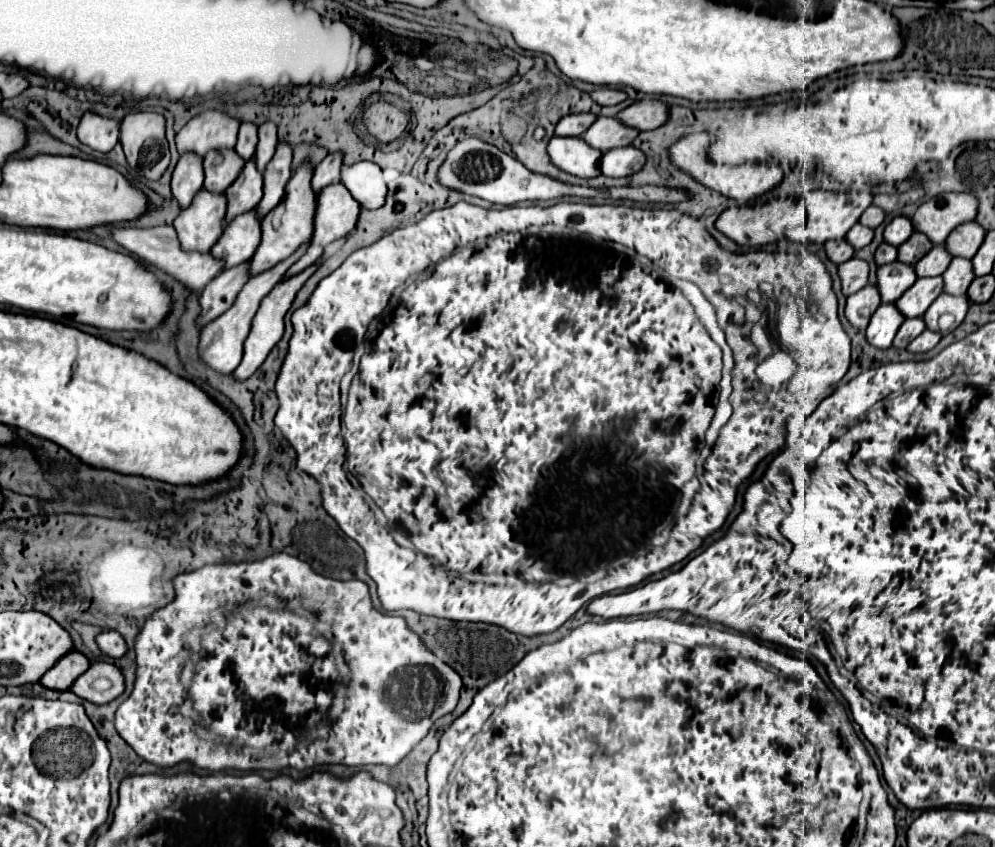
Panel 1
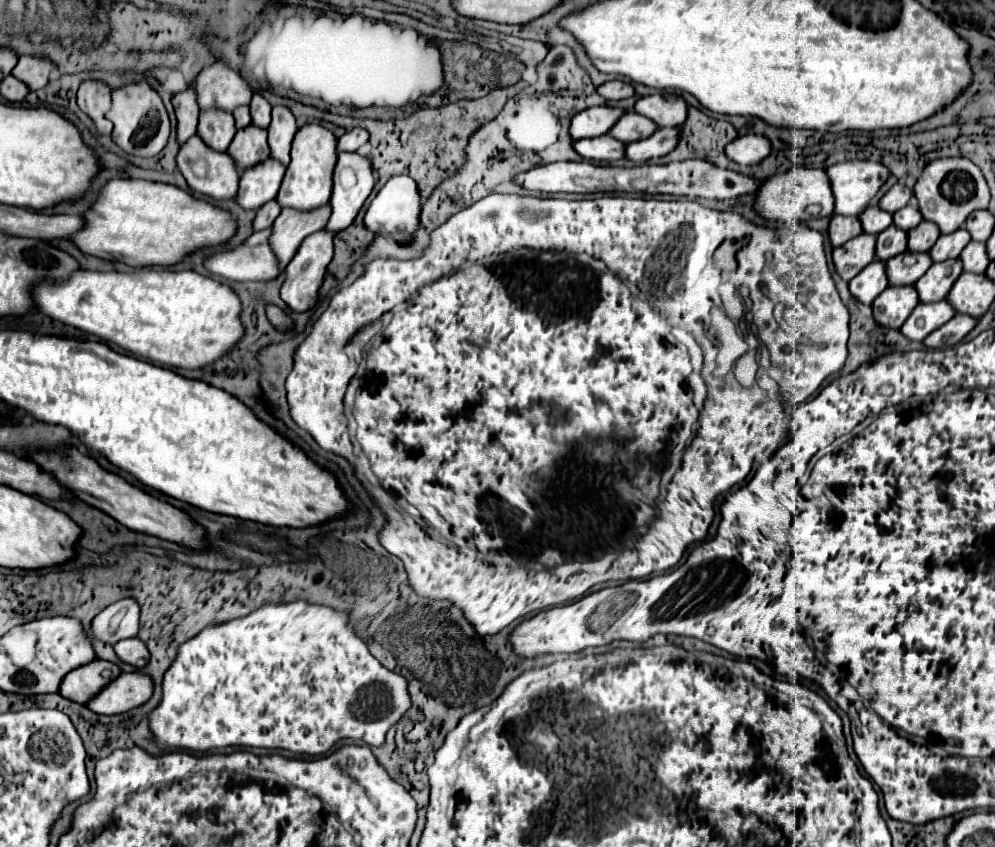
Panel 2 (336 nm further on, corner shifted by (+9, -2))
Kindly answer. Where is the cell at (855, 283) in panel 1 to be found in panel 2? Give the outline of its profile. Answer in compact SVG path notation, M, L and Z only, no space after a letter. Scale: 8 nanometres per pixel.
M859 234L857 238L849 240L845 246L833 250L833 264L837 274L849 282L855 278L867 264L873 262L875 256L875 236Z

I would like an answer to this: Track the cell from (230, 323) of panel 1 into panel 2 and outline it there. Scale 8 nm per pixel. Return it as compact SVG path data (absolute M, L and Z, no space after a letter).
M329 204L321 206L321 210L309 210L305 214L295 210L281 210L269 236L269 246L279 260L279 270L285 270L285 266L291 262L303 238L325 228L329 214Z

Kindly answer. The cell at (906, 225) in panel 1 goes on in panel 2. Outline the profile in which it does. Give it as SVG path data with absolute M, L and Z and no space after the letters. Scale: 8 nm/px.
M905 206L905 208L901 208L901 210L897 210L895 214L893 214L893 224L897 226L897 228L901 228L901 230L911 230L911 228L915 228L919 222L921 222L923 218L921 218L921 212L915 208L915 206Z

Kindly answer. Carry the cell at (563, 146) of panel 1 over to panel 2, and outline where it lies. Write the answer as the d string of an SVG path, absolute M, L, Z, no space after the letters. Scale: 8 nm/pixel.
M597 136L597 138L587 138L587 140L575 140L573 150L585 158L585 160L597 160L597 162L613 162L623 158L625 144L617 142L615 138L607 136Z

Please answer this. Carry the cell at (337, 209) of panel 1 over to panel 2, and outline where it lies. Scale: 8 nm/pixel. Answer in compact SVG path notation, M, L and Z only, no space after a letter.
M339 154L333 172L333 194L331 194L331 218L325 226L327 232L345 230L359 214L363 202L373 190L373 174L369 158L359 154Z

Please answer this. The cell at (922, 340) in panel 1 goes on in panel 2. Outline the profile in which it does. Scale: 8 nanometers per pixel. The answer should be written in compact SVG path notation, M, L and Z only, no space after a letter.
M955 314L955 318L951 318L949 322L945 322L941 328L933 330L923 344L927 348L945 348L945 346L955 346L957 342L963 340L963 336L977 324L975 318L967 316L967 314Z

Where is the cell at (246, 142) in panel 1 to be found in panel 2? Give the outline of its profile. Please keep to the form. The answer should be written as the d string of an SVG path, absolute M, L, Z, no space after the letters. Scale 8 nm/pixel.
M241 106L241 110L235 110L235 112L233 112L233 116L235 116L235 126L237 126L237 130L243 130L245 126L249 126L249 124L251 124L249 106Z

